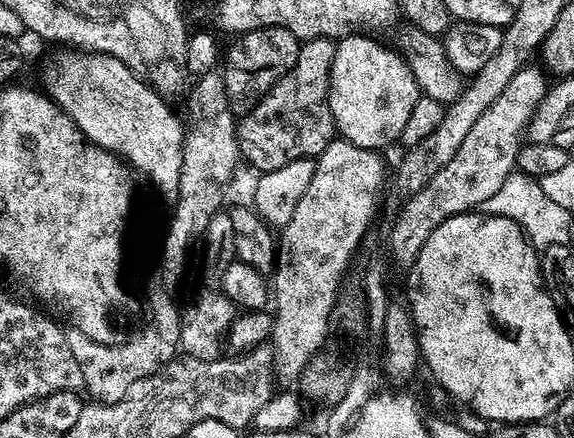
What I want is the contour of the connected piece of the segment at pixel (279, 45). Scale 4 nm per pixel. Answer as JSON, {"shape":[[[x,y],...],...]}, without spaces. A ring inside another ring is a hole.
{"shape":[[[265,26],[259,30],[249,30],[247,34],[235,37],[231,42],[234,43],[227,54],[225,51],[220,73],[230,111],[235,116],[241,116],[247,114],[258,99],[271,90],[280,76],[290,71],[292,64],[296,64],[300,40],[295,34],[288,32],[288,28]]]}

